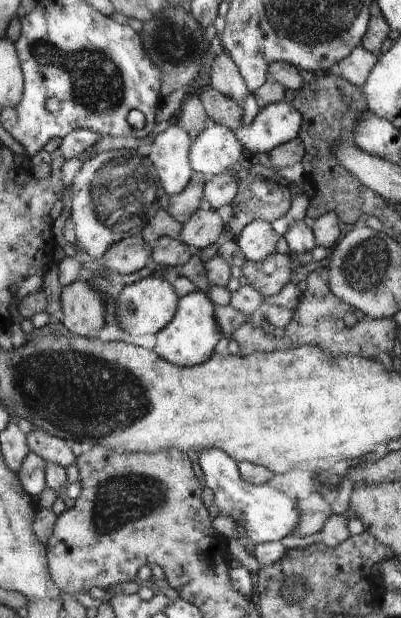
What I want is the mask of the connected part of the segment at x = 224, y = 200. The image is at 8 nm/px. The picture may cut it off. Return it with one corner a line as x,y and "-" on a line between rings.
221,172
214,175
209,181
204,183
204,203
214,210
222,208
234,202
238,194
238,181
240,176
231,172

